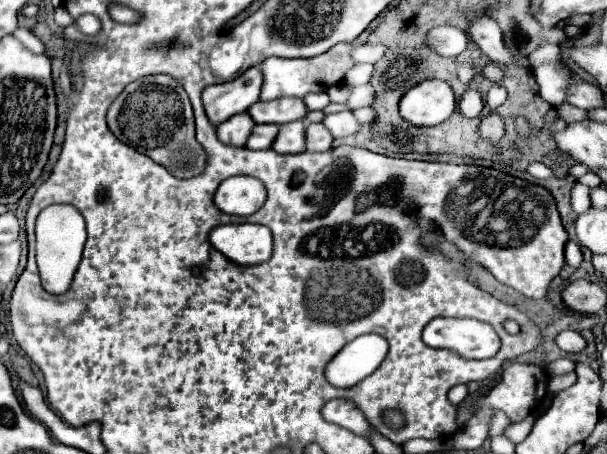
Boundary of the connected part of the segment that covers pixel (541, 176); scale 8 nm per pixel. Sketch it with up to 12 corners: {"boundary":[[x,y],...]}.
{"boundary":[[540,162],[530,164],[528,172],[538,180],[552,176],[552,170]]}

